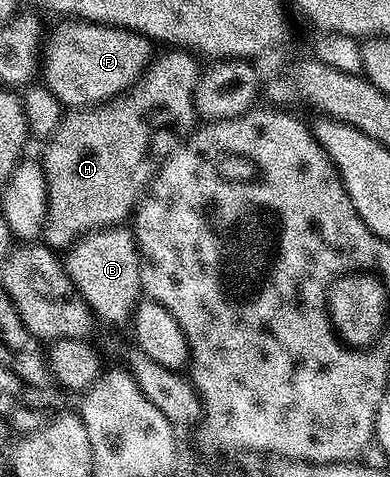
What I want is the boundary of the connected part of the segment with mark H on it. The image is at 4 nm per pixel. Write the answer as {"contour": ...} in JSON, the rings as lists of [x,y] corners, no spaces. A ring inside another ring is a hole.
{"contour":[[[169,48],[164,52],[166,54],[158,53],[154,57],[146,68],[145,75],[130,90],[117,95],[116,98],[110,101],[101,103],[100,106],[77,108],[66,113],[53,134],[44,143],[45,158],[43,157],[43,165],[45,167],[45,179],[47,180],[47,220],[45,221],[43,242],[44,245],[54,251],[64,252],[85,234],[92,234],[95,230],[103,230],[106,226],[116,226],[124,223],[126,221],[125,217],[128,214],[130,217],[134,213],[135,207],[140,203],[145,191],[148,190],[149,183],[157,175],[157,169],[171,156],[171,152],[175,152],[175,148],[179,148],[181,143],[193,133],[195,123],[198,121],[197,112],[193,108],[193,90],[197,87],[198,78],[201,77],[202,67],[197,66],[198,59],[188,50]]]}

